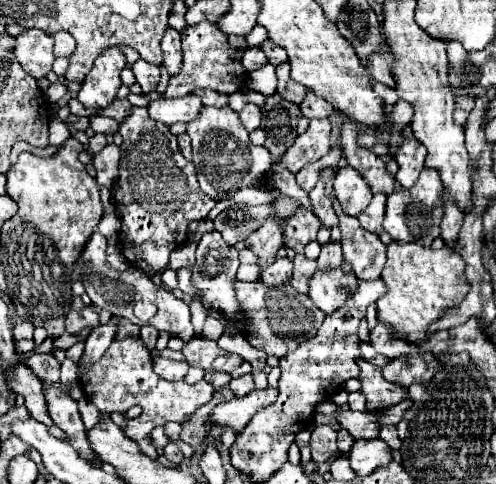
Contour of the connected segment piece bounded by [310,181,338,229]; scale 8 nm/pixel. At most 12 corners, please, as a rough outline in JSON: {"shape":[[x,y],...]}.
{"shape":[[324,183],[310,191],[312,211],[324,227],[338,225],[332,201],[324,195]]}

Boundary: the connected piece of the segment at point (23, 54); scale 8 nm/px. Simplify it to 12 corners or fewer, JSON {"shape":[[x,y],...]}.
{"shape":[[26,29],[14,55],[28,75],[52,69],[54,41],[46,31]]}

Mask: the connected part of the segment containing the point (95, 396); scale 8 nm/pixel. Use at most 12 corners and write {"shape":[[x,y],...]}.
{"shape":[[134,323],[84,373],[84,397],[126,413],[124,435],[158,459],[150,431],[212,399],[204,379],[164,381]]}

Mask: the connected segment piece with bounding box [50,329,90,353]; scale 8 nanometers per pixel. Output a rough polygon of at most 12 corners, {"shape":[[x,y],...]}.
{"shape":[[88,329],[80,335],[60,335],[54,339],[52,351],[66,351],[78,341],[84,341],[88,337]]}

